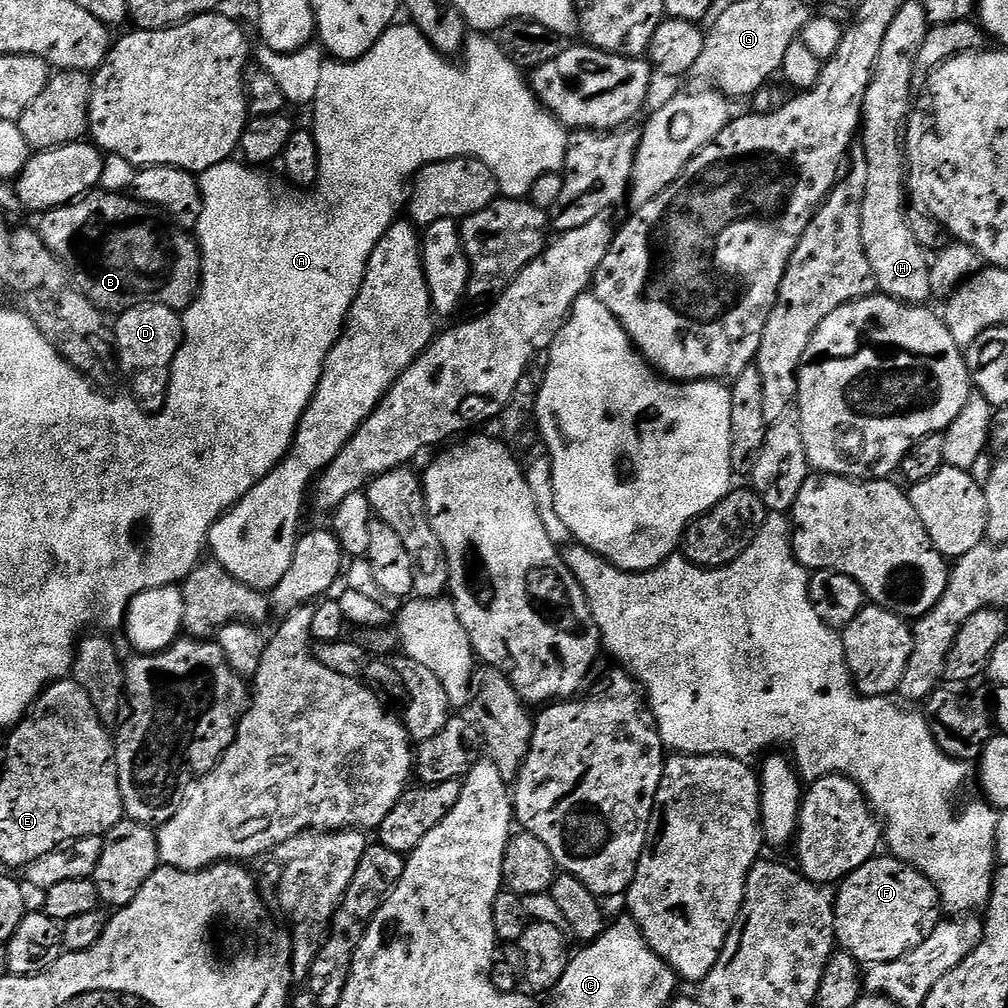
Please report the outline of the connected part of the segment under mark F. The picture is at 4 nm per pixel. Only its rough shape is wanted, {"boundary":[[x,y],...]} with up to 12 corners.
{"boundary":[[891,854],[834,892],[837,945],[902,958],[942,919],[938,890]]}

